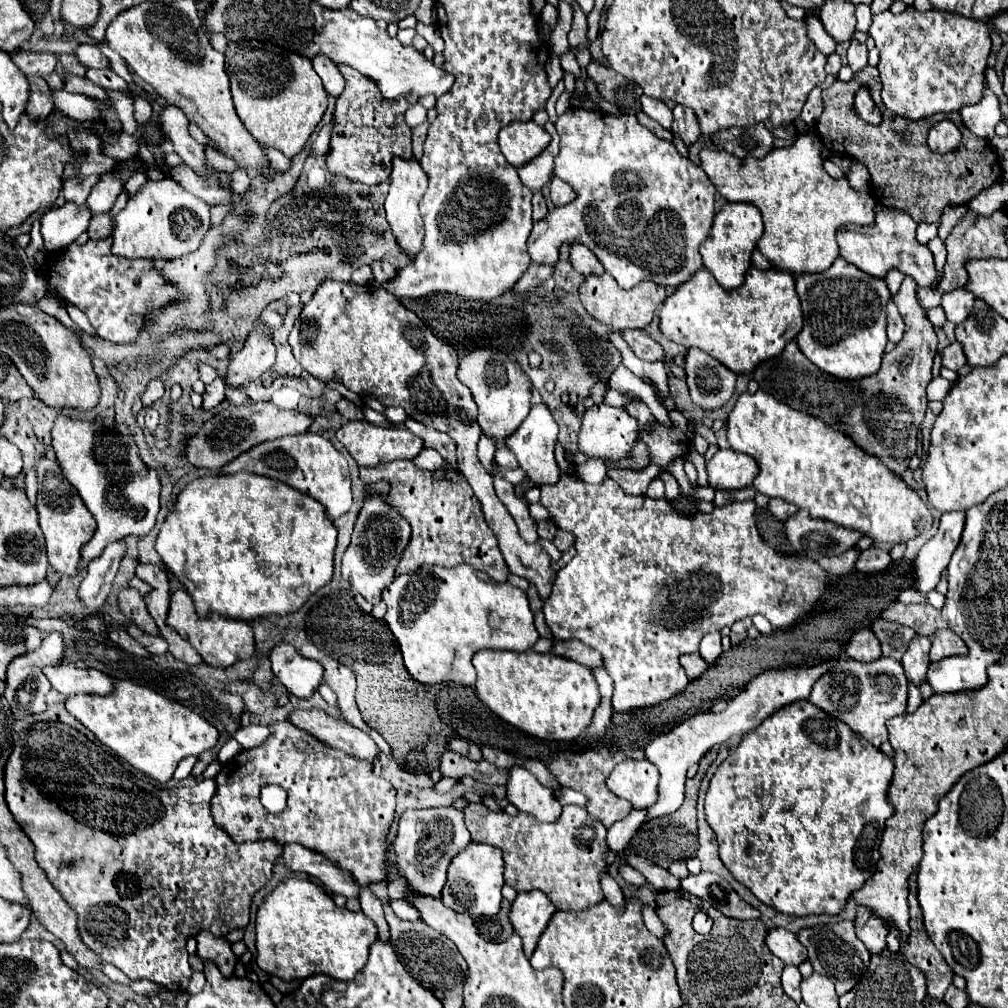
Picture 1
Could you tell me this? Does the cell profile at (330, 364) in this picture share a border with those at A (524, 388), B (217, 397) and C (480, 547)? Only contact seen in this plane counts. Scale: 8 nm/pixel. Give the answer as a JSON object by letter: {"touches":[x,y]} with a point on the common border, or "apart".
{"A":{"touches":[471,394]},"B":"apart","C":{"touches":[485,519]}}

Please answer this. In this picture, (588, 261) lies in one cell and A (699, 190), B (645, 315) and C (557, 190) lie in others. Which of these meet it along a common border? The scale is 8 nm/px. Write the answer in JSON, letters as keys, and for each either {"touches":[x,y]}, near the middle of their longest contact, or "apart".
{"A":{"touches":[592,253]},"B":{"touches":[595,273]},"C":"apart"}

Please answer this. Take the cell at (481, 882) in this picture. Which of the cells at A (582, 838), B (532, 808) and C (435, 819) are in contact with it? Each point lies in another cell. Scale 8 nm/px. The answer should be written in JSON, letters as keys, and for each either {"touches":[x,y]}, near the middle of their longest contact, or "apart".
{"A":{"touches":[501,856]},"B":"apart","C":{"touches":[447,869]}}

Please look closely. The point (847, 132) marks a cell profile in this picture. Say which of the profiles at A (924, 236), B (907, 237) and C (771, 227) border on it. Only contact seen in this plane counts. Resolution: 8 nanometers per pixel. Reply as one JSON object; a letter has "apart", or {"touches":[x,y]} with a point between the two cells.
{"A":{"touches":[928,222]},"B":{"touches":[898,210]},"C":{"touches":[820,137]}}

